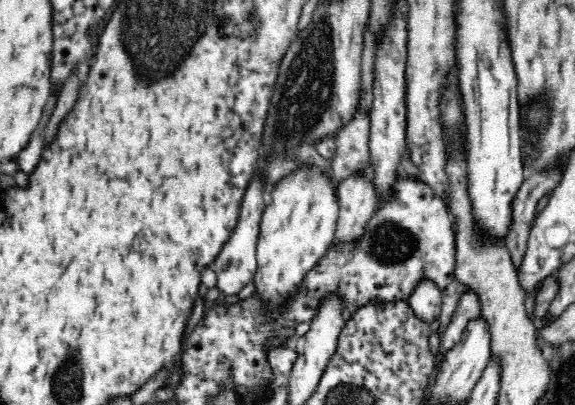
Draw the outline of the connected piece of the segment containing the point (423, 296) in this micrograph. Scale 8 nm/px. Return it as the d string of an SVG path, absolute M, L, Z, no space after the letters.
M422 279L408 302L418 319L432 323L441 314L442 290L431 279Z

